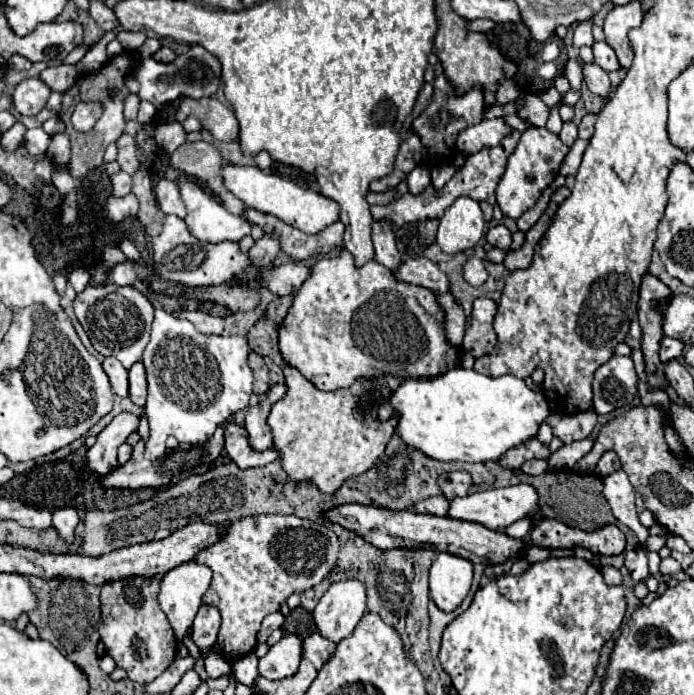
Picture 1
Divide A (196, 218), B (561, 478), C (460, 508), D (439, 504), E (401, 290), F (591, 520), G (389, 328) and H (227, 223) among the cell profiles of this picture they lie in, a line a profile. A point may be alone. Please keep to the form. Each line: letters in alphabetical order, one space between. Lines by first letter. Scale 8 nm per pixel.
A H
B F
C
D
E G

